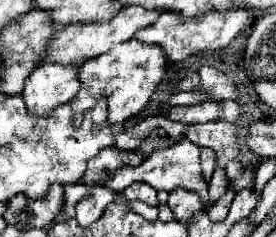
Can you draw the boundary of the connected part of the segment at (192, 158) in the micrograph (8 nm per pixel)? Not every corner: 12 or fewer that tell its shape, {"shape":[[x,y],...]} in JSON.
{"shape":[[187,137],[119,169],[115,191],[141,181],[157,191],[185,187],[211,207],[199,147]]}

